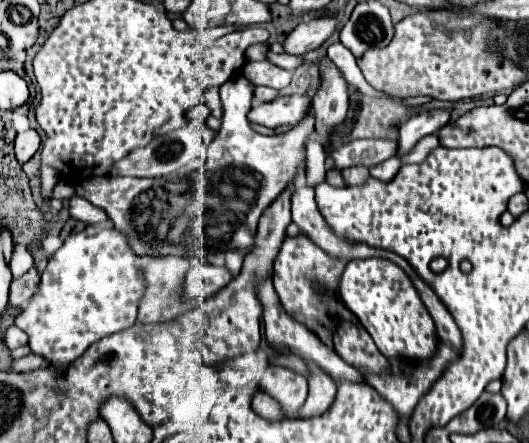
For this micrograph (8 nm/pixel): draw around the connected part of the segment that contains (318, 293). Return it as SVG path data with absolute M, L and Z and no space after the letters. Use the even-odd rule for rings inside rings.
M303 234L297 238L285 238L273 264L273 286L285 312L293 320L303 324L309 332L313 332L327 348L337 352L337 356L341 356L347 364L361 368L369 374L387 374L391 370L391 364L377 350L375 342L359 324L357 316L353 316L353 312L345 308L345 302L339 294L345 266L347 260L337 260L335 256L329 256Z

